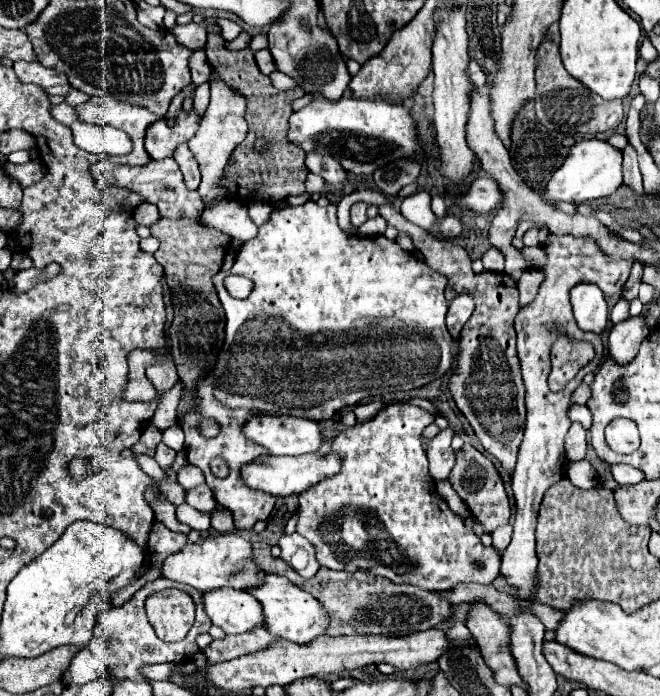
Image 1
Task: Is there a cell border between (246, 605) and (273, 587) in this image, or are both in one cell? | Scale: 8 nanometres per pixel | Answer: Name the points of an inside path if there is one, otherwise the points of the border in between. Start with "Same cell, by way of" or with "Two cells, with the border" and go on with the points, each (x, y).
Two cells, with the border (246, 591), (248, 592), (248, 594), (251, 594), (254, 598), (256, 598), (258, 602), (260, 602), (263, 610), (265, 625)

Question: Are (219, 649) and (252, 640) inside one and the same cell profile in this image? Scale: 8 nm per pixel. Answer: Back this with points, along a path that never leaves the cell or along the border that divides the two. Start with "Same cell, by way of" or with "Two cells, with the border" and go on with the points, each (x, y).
Same cell, by way of (235, 650)

